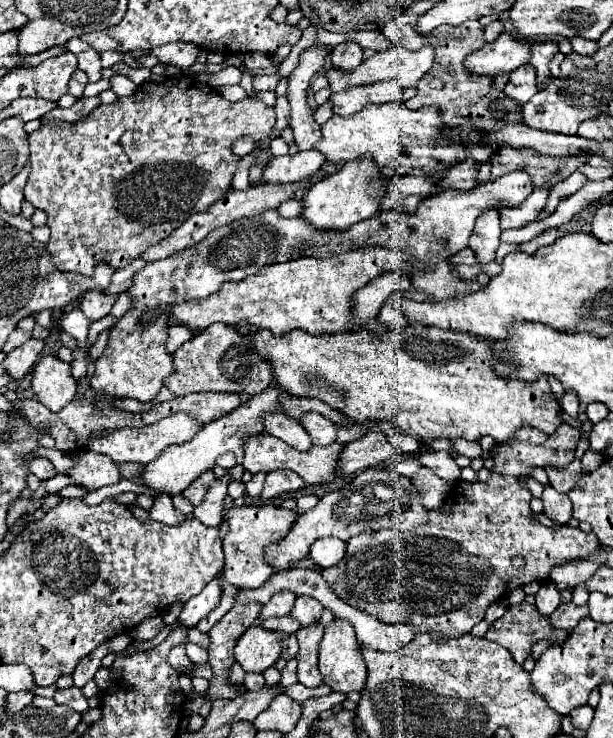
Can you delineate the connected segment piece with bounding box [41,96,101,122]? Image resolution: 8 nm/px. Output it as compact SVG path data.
M95 96L95 98L79 98L71 108L61 108L57 106L55 110L51 110L49 114L45 114L41 120L67 120L67 122L77 122L81 120L83 116L87 116L91 110L95 110L97 106L101 106L101 100Z

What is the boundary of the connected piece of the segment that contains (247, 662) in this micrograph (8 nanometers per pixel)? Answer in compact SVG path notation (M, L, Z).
M251 626L235 644L235 660L245 672L265 672L281 656L281 638L273 630Z

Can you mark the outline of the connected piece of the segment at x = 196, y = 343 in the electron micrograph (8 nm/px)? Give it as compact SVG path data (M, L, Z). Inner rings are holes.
M211 324L209 328L195 334L189 342L173 352L173 372L165 378L165 386L175 396L191 392L247 392L259 394L273 382L273 370L269 362L255 354L249 338L239 336L233 326Z

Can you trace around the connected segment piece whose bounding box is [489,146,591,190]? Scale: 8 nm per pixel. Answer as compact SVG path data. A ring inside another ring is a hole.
M501 146L491 158L491 178L489 180L495 180L495 178L515 172L515 170L523 170L531 176L531 182L535 188L551 190L557 182L561 182L569 174L573 174L590 157L589 153L584 153L579 156L555 158L555 156L539 154L533 148Z

